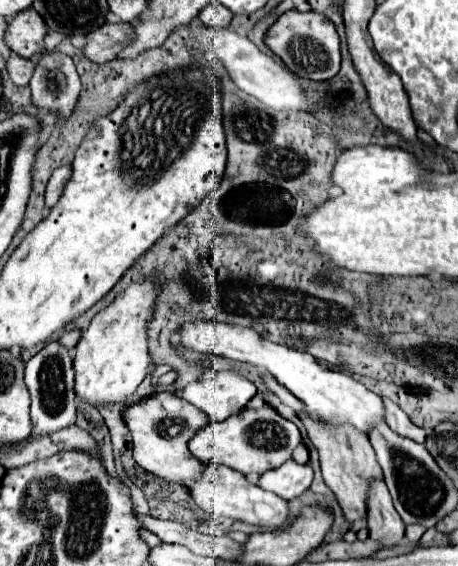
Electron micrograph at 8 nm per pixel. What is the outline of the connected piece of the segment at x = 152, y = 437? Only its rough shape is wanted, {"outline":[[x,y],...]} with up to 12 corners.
{"outline":[[172,392],[122,414],[134,462],[190,486],[202,462],[188,438],[206,414]]}

